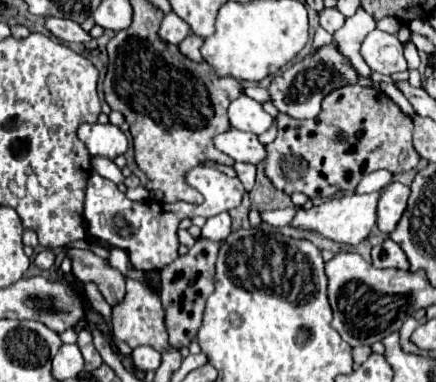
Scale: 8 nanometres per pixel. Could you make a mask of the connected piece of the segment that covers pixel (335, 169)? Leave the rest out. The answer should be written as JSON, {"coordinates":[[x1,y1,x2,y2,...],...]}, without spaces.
{"coordinates":[[345,84,341,88,331,90,323,102,321,112,317,118,311,120,297,120,289,118,287,114,277,114,277,138,265,146,267,158,265,158,265,174,273,182,275,188,279,188,285,194,303,192,311,200,327,200,339,192,355,190,359,180,365,174,371,174,375,170,389,170,391,174,409,172,419,164,419,154,413,148,411,134,413,134,413,122,409,116,401,112,401,108,383,92,377,92,373,88,363,88,361,84]]}

